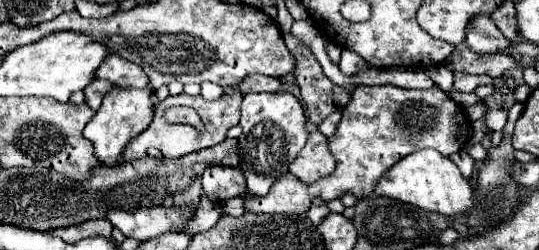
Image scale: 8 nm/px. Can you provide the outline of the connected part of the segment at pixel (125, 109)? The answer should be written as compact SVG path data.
M148 85L146 89L116 87L114 91L104 95L100 109L96 111L94 119L84 129L84 137L88 141L92 141L94 155L98 157L98 161L102 165L116 167L116 165L124 163L124 151L126 151L128 143L134 137L138 137L152 121L152 115L154 115L154 107L152 107L152 99L150 99L152 93L154 93L154 89Z

